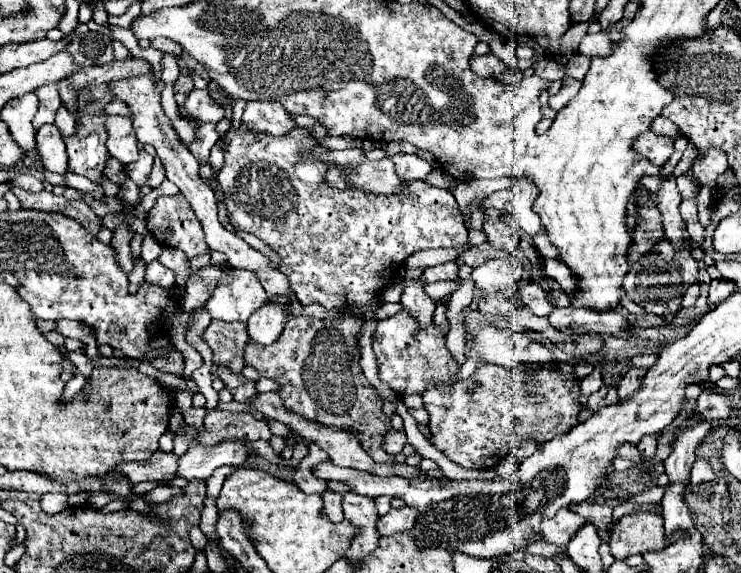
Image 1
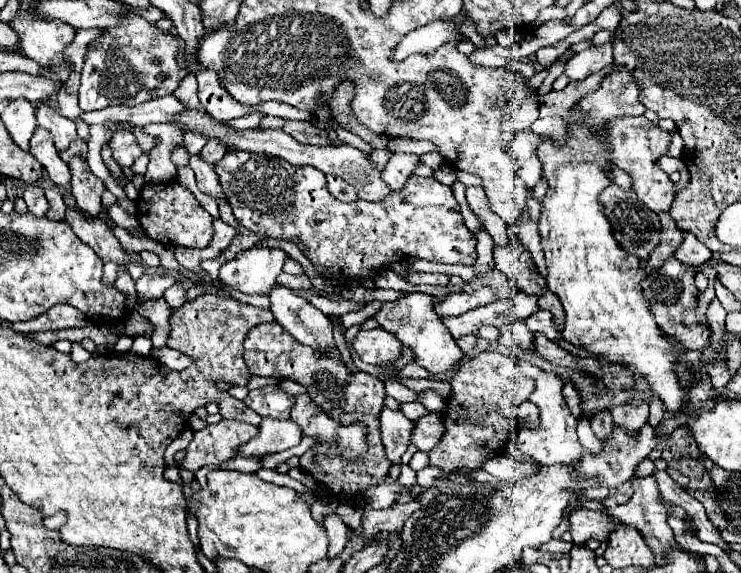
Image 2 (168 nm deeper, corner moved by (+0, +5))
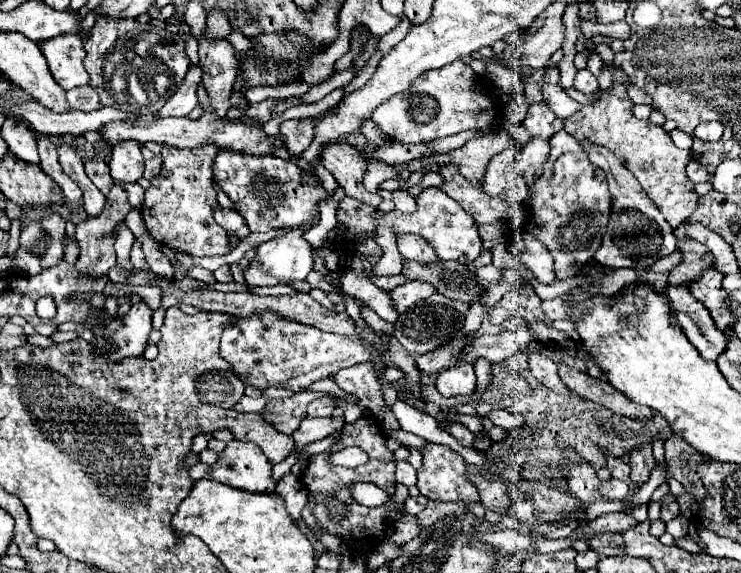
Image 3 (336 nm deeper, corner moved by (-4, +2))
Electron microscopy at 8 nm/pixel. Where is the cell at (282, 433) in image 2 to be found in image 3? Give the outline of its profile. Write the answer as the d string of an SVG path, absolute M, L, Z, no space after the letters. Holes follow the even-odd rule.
M306 417L292 437L294 437L296 445L302 447L302 445L314 443L318 439L324 439L324 437L332 435L334 431L342 431L342 427L344 427L342 419L334 419L334 417L324 417L324 419L316 417L316 419L312 419L312 417Z

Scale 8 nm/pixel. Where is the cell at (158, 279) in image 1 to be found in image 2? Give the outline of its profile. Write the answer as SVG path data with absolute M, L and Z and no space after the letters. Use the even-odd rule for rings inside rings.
M144 274L136 280L136 292L140 298L160 298L174 284L176 278L168 278L168 274Z

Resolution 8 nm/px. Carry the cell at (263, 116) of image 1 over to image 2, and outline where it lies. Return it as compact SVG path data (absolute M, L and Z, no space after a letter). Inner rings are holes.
M284 120L282 126L284 132L288 132L294 140L302 142L302 144L316 144L316 146L328 146L328 136L324 130L318 130L312 122L304 122L304 120Z

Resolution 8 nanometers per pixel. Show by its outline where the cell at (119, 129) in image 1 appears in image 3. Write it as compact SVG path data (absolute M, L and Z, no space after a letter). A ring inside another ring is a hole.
M126 141L126 143L112 147L108 165L116 181L136 183L144 173L144 157L140 153L140 145L134 141Z

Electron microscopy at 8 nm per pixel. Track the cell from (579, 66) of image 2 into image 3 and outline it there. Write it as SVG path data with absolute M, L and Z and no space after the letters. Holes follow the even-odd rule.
M584 69L584 71L578 71L578 75L574 79L574 87L580 93L594 93L598 89L598 81L596 81L596 77L588 69Z

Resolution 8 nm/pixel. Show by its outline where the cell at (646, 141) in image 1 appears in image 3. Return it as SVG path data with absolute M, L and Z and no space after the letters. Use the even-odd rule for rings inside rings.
M614 83L612 91L602 91L602 97L594 107L584 105L578 113L568 117L564 129L576 141L594 141L624 159L626 167L634 173L646 195L664 213L666 221L672 227L678 227L684 219L688 219L688 215L696 209L698 203L694 185L686 175L686 165L692 160L692 155L690 157L690 151L676 147L670 135L660 125L636 119L632 113L633 105L628 99L626 87Z

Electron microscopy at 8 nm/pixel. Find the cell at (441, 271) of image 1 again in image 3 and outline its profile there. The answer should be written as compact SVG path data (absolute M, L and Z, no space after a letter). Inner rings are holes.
M408 281L400 287L396 287L392 293L390 293L390 299L394 301L394 309L400 313L404 313L408 307L412 307L414 303L430 297L436 289L428 283L422 283L422 281Z

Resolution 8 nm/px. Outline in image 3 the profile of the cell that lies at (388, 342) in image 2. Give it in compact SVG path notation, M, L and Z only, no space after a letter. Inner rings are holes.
M254 313L252 317L234 317L220 337L220 357L230 363L232 373L254 389L284 387L304 391L314 381L334 377L340 369L368 361L370 349L362 341L324 333L316 327L284 319L276 313Z

